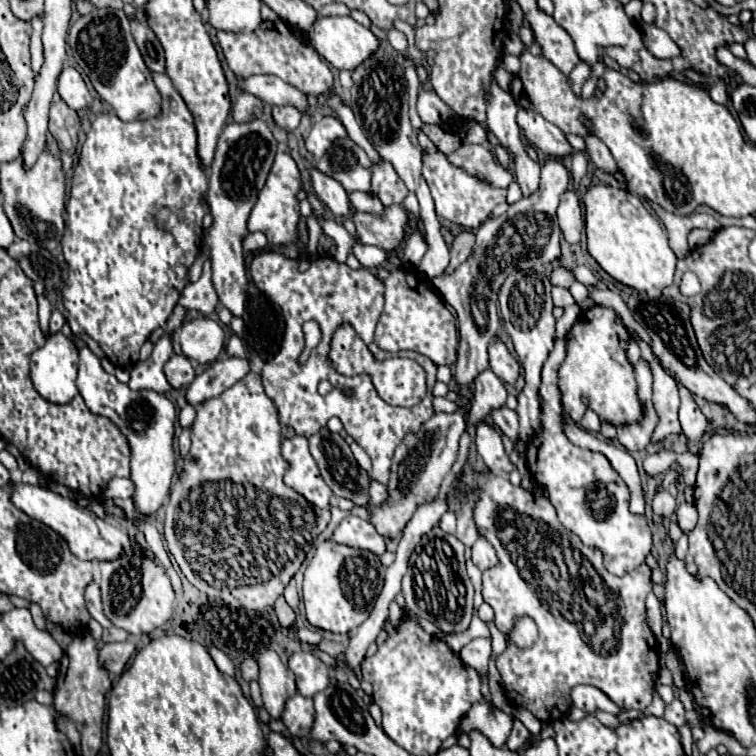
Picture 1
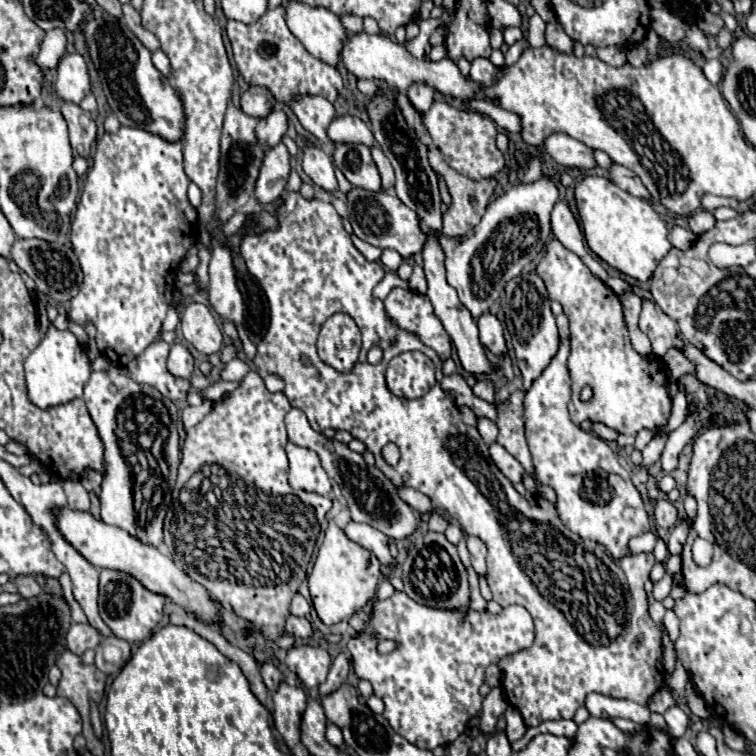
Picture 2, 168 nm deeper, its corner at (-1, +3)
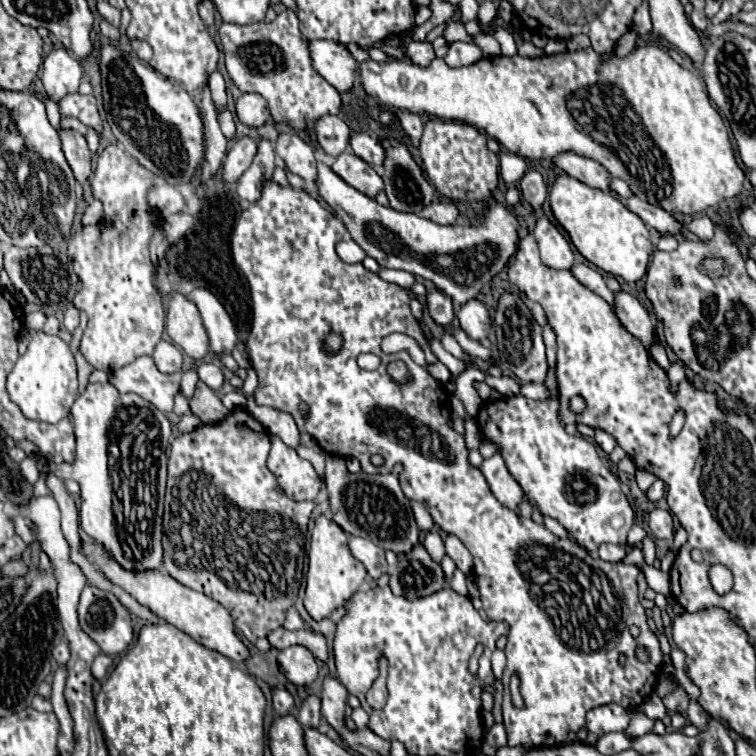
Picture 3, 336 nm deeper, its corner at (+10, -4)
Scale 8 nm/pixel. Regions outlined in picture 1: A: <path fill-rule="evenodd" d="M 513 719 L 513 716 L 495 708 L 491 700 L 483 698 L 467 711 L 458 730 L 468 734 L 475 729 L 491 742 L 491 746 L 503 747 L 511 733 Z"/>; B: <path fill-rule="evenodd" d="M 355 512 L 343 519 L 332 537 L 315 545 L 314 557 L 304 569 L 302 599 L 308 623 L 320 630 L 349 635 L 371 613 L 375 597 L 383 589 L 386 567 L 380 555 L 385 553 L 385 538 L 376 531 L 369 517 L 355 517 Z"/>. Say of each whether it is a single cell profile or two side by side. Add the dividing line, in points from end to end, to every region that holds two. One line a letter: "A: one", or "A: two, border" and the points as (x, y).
A: one
B: two, border (330, 539), (349, 546), (371, 550), (378, 556)

